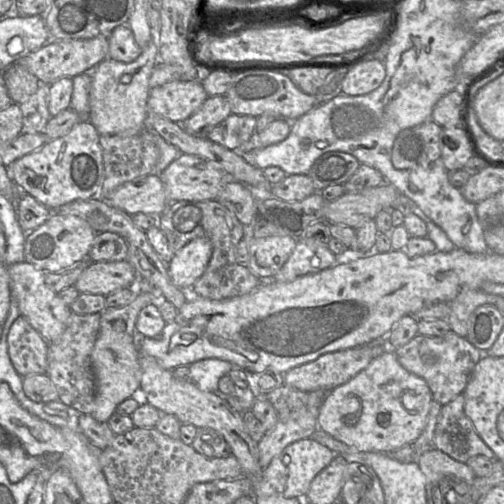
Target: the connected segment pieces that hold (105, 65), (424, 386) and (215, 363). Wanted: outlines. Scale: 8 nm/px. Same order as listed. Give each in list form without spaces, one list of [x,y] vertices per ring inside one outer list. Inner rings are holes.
[[[151,41],[133,62],[123,63],[106,58],[96,66],[89,93],[89,121],[100,135],[134,136],[145,129],[149,79],[158,62],[158,48]]]
[[[388,348],[374,358],[370,364],[346,383],[334,388],[325,396],[317,418],[318,428],[351,448],[362,452],[391,453],[420,436],[424,430],[432,403],[432,393],[427,382],[407,371],[398,361],[395,350]],[[403,392],[411,394],[413,410],[406,410],[401,404]],[[389,414],[386,426],[379,425],[377,416]]]
[[[209,358],[199,360],[189,365],[190,381],[199,389],[207,392],[218,392],[218,382],[227,375],[234,365],[228,361]]]

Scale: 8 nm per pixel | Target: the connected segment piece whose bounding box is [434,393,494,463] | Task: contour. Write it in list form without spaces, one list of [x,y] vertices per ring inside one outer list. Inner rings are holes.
[[[463,393],[442,405],[434,431],[434,445],[463,463],[477,455],[494,459],[494,452],[481,439],[464,412]]]

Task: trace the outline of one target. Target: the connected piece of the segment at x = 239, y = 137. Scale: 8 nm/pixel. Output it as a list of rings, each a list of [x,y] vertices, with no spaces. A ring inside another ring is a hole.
[[[231,114],[207,133],[207,139],[230,150],[249,141],[255,131],[257,117]]]

